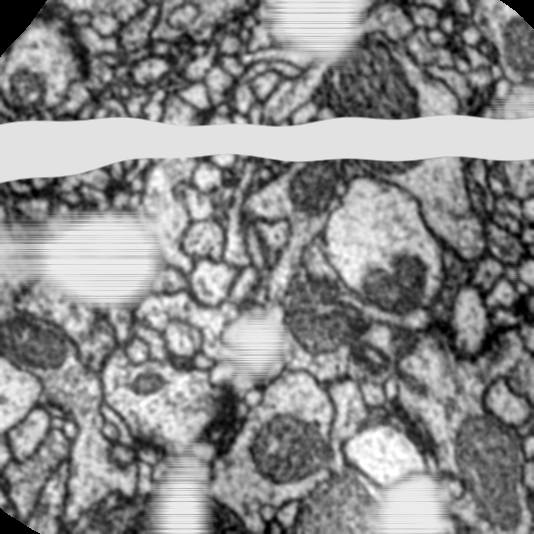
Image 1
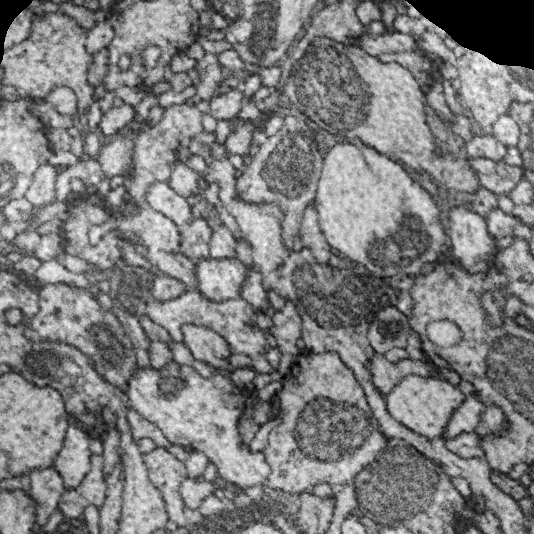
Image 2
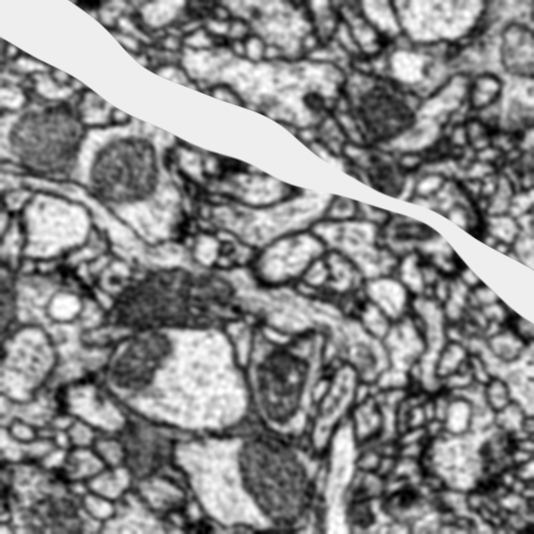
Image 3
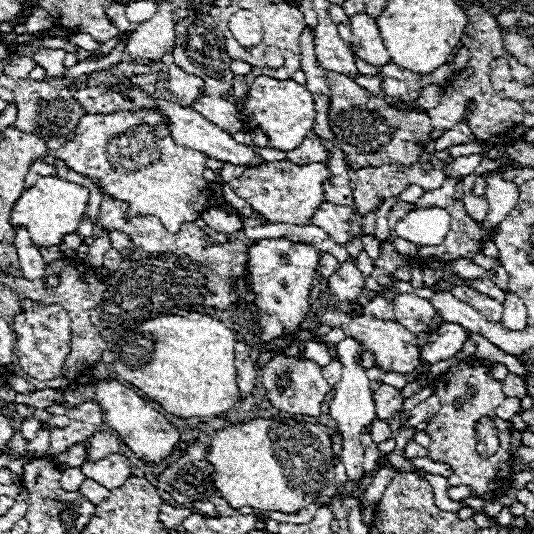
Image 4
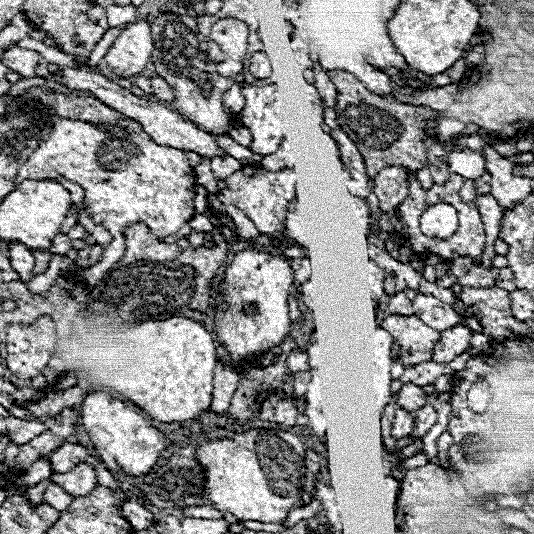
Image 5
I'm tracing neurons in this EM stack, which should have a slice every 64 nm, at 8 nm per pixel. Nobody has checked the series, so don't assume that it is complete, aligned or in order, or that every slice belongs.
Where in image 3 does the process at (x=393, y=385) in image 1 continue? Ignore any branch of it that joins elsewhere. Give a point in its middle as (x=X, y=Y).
(x=82, y=273)

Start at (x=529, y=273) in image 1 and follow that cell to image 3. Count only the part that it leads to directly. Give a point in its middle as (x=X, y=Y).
(x=54, y=461)

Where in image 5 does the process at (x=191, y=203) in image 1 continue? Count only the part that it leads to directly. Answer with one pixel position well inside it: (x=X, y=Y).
(x=438, y=316)

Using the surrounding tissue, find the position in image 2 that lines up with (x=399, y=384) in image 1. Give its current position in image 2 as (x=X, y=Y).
(x=420, y=335)

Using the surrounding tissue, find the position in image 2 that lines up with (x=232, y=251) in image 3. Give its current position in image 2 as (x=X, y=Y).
(x=270, y=311)

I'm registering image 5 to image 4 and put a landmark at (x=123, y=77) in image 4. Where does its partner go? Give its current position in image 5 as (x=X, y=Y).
(x=104, y=81)

